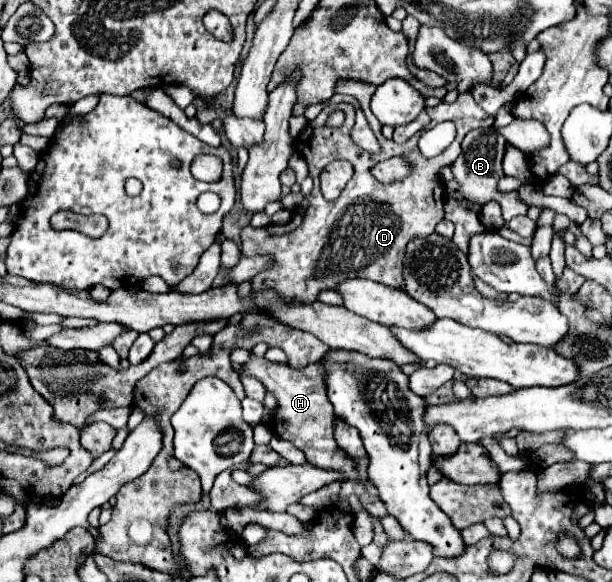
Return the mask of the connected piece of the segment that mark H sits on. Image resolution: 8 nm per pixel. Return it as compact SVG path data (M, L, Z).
M251 354L251 360L243 366L243 372L255 376L269 392L277 398L275 420L271 424L271 432L279 438L285 438L299 448L307 462L319 468L337 468L341 472L349 472L349 480L357 480L355 464L345 456L345 452L333 440L333 404L327 398L325 370L323 364L309 364L299 370L291 370L285 364L271 364L265 358L257 358Z

